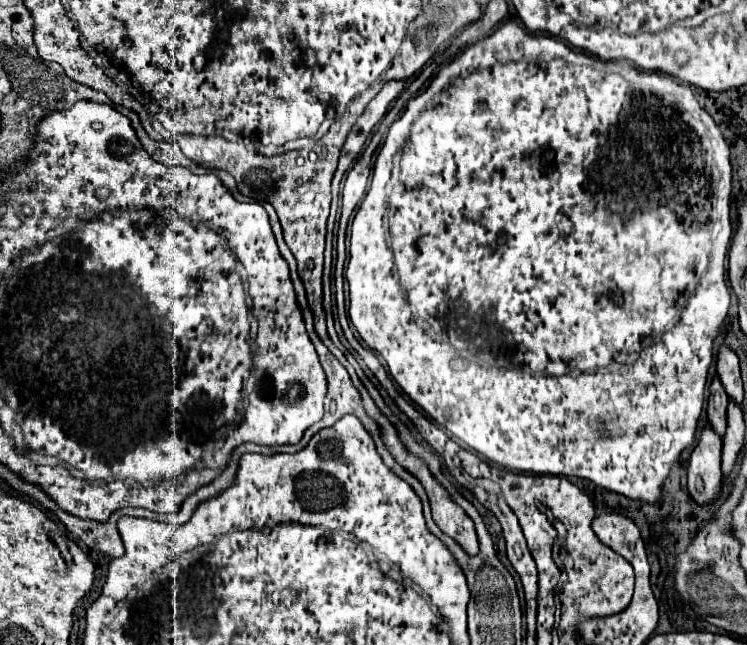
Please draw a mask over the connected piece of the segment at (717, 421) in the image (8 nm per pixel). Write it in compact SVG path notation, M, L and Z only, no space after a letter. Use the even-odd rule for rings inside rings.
M714 376L710 384L710 396L708 396L708 422L720 436L724 436L726 430L726 404L728 404L728 394L720 378Z

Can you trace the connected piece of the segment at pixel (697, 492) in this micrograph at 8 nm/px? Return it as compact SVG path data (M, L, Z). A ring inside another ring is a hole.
M704 426L688 462L688 490L698 504L712 502L720 492L722 438Z

